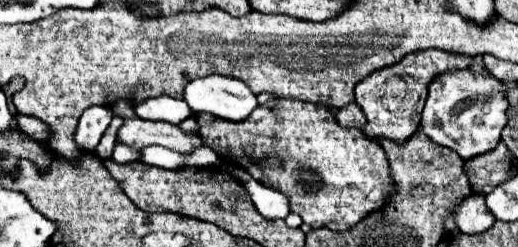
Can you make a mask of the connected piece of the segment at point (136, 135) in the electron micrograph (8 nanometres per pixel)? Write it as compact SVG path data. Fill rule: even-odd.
M139 117L125 119L117 131L117 141L131 149L143 149L147 145L163 145L181 153L203 145L197 133L183 133L177 125L165 121L145 121Z

